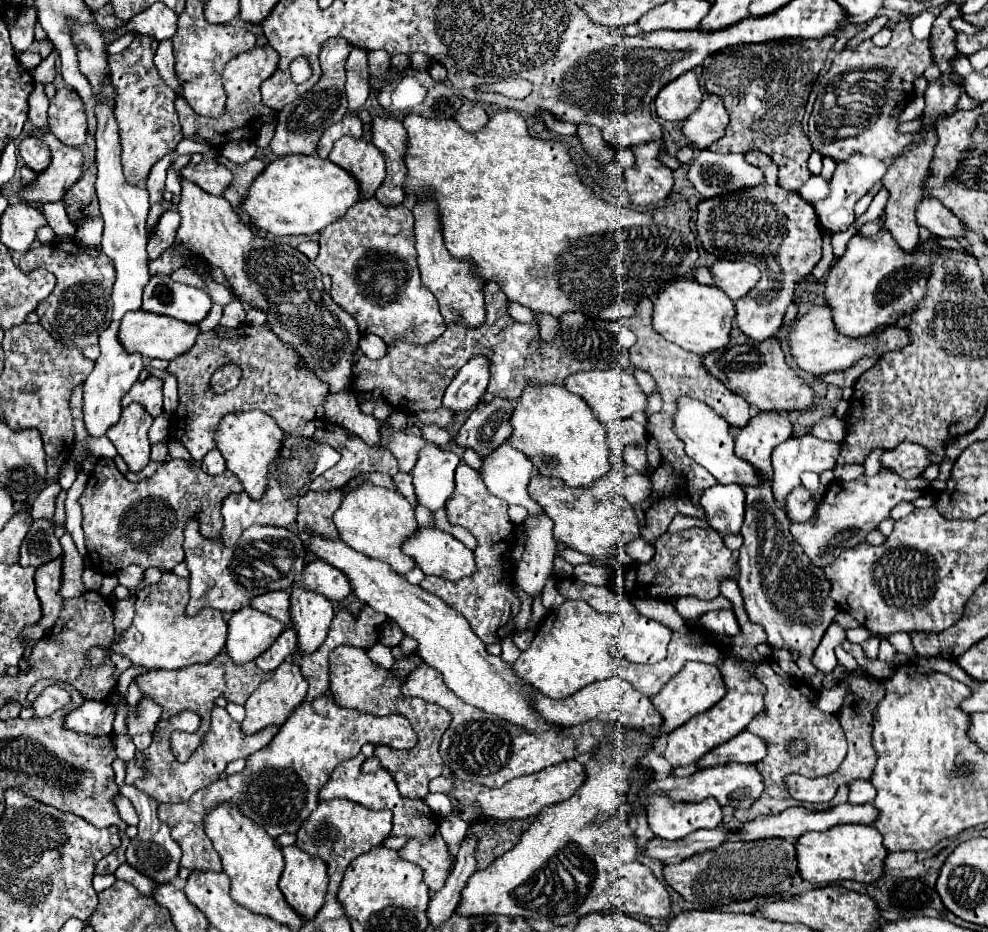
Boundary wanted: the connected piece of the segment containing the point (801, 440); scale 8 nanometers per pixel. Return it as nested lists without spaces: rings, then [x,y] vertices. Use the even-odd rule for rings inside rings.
[[[810,435],[804,437],[790,437],[788,441],[780,443],[774,451],[772,451],[772,467],[774,467],[774,481],[772,481],[772,491],[776,501],[784,507],[784,497],[796,487],[800,485],[800,475],[804,471],[814,471],[814,473],[822,473],[826,469],[834,469],[836,467],[836,455],[840,455],[840,441],[822,441]]]

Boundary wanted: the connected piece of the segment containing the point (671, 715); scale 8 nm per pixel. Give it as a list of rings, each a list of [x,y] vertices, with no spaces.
[[[688,661],[688,665],[684,665],[684,669],[676,677],[672,677],[668,681],[668,685],[664,685],[662,691],[656,697],[652,697],[654,707],[660,713],[664,713],[662,715],[664,725],[658,733],[666,735],[666,733],[674,731],[678,725],[684,725],[690,717],[708,711],[712,705],[716,705],[724,697],[724,693],[726,693],[726,685],[724,685],[724,679],[722,679],[722,673],[720,673],[718,665]]]

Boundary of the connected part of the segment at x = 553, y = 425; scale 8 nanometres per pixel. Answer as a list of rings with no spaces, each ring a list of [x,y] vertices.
[[[528,385],[512,415],[514,445],[536,465],[538,473],[562,479],[568,487],[590,487],[610,471],[606,427],[596,421],[590,405],[562,385]]]

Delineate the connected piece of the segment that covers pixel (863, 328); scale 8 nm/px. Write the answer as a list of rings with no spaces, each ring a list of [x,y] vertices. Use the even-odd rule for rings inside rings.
[[[880,217],[880,227],[882,227],[880,233],[872,235],[870,238],[864,238],[856,233],[848,242],[840,261],[832,265],[832,269],[826,277],[824,293],[826,293],[828,305],[834,309],[836,329],[848,337],[868,335],[882,325],[892,325],[892,321],[896,321],[896,317],[912,315],[912,309],[916,309],[916,305],[928,291],[928,257],[932,257],[934,251],[940,253],[940,249],[942,249],[942,245],[938,243],[938,237],[932,235],[928,241],[918,243],[914,253],[904,253],[904,249],[900,249],[900,245],[896,245],[894,237],[888,233],[888,229],[884,227],[882,221],[884,221],[884,217]]]

